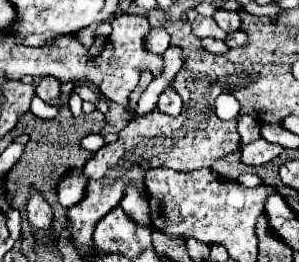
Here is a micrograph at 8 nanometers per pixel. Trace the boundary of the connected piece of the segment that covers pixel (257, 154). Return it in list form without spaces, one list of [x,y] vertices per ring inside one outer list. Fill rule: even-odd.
[[[257,139],[249,145],[241,145],[241,161],[245,165],[263,165],[267,161],[273,161],[281,153],[283,153],[281,145],[269,143],[265,139]]]

